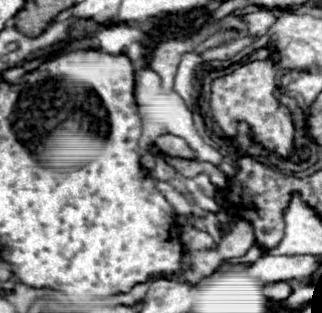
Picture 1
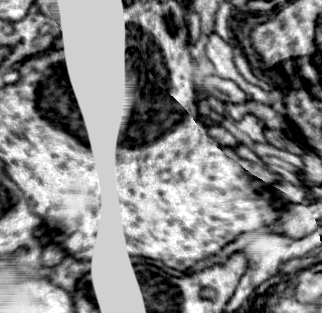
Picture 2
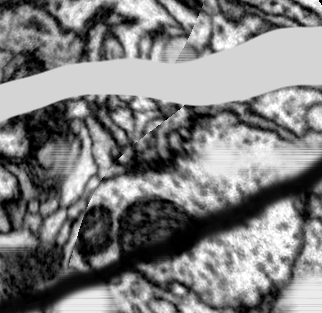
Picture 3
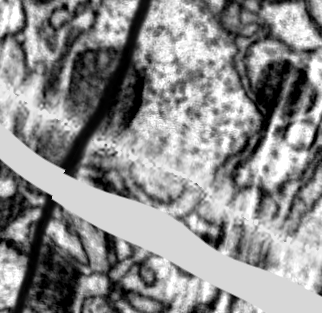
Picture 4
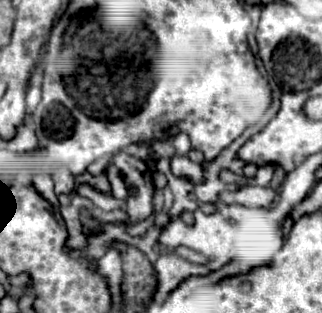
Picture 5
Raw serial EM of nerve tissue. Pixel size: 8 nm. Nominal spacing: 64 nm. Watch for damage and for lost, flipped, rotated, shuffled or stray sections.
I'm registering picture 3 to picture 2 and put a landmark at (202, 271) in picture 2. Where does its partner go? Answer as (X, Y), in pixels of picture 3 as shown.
(300, 133)

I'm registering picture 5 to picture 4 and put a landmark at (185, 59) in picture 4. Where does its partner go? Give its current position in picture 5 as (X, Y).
(207, 33)

